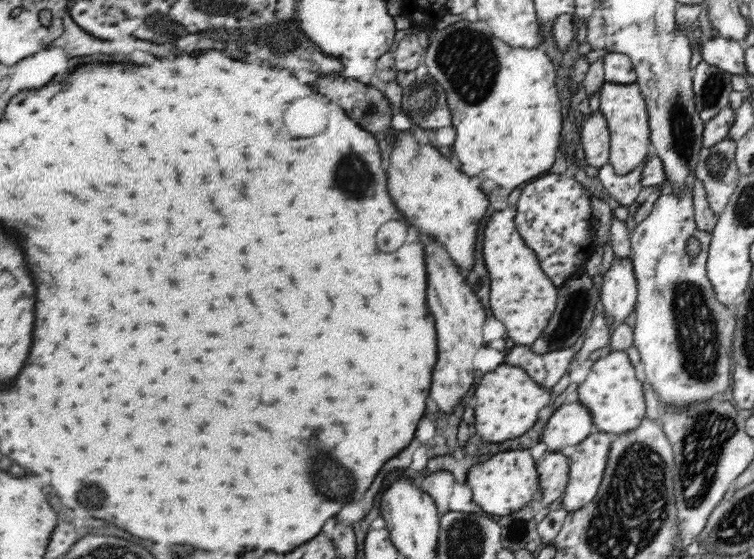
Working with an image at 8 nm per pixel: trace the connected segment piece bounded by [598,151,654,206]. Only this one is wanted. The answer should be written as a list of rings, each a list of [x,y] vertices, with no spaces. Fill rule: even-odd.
[[[653,151],[636,167],[630,174],[626,176],[618,176],[614,167],[608,163],[599,168],[598,178],[606,188],[608,194],[620,202],[620,205],[630,206],[643,189],[642,186],[642,168],[646,166],[646,160],[654,155]]]

